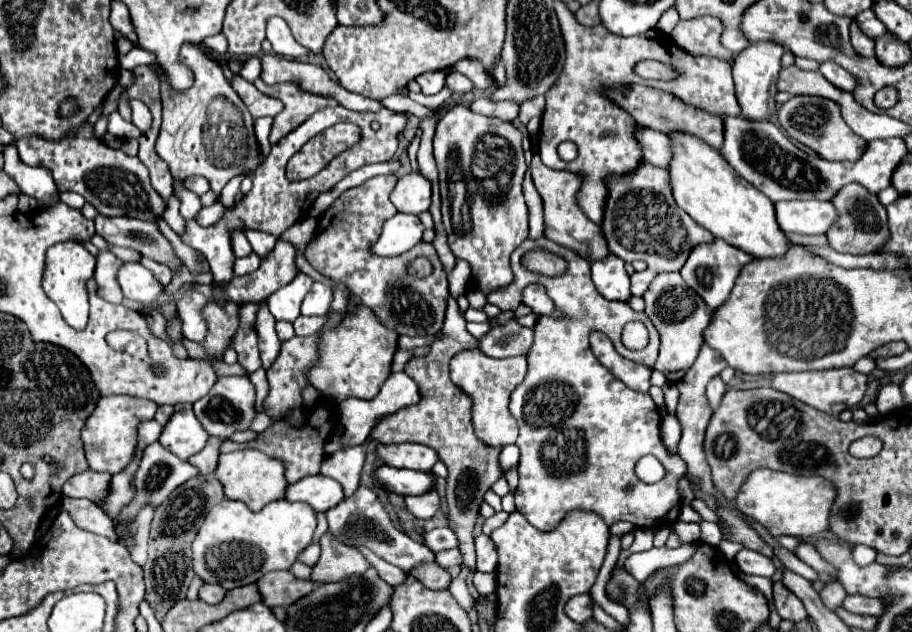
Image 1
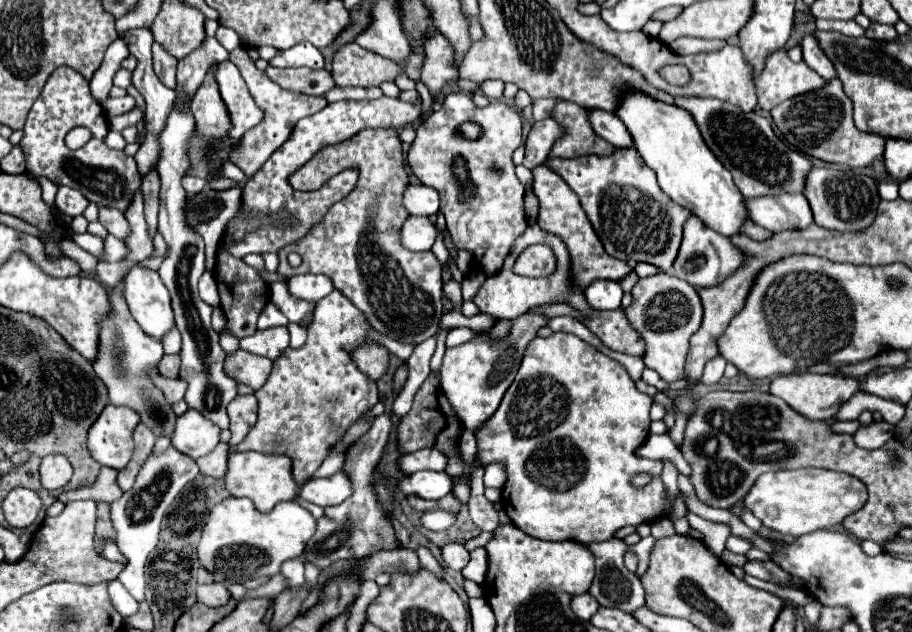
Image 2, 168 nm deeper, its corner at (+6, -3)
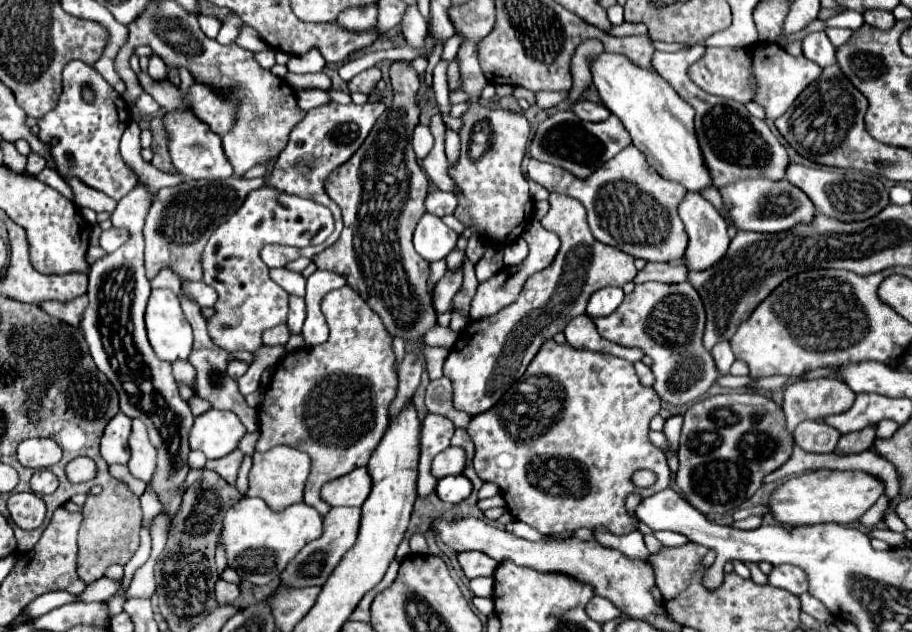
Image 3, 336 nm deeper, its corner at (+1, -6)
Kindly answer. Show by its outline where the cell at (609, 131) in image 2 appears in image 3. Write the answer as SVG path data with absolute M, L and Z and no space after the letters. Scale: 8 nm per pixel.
M577 101L573 105L573 113L579 115L581 119L585 121L601 121L601 119L607 119L609 115L609 109L601 103L593 103L593 101Z

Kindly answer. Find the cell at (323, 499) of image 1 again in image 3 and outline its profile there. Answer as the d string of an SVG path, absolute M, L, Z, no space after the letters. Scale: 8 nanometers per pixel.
M359 467L339 479L325 483L321 489L321 497L331 505L347 505L347 507L361 507L371 493L371 475L367 467Z

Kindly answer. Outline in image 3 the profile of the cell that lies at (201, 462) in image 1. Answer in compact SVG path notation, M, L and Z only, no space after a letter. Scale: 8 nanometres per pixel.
M233 451L233 453L229 453L229 455L225 455L225 457L221 457L221 459L215 459L215 461L207 461L207 465L205 467L209 467L209 469L213 469L213 471L217 471L227 483L231 483L231 485L235 485L235 479L237 479L237 471L239 471L239 467L241 467L241 463L243 463L243 451Z

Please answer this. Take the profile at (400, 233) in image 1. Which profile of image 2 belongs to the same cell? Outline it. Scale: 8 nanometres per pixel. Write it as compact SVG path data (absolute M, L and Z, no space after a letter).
M408 216L400 230L402 246L412 252L430 250L436 238L436 228L426 216Z

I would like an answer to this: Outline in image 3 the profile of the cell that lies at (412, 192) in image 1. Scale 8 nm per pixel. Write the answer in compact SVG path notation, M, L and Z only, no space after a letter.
M433 191L427 195L425 199L425 207L429 213L437 215L437 217L445 217L445 215L453 215L453 211L457 209L457 197L455 193L445 193L445 191Z

